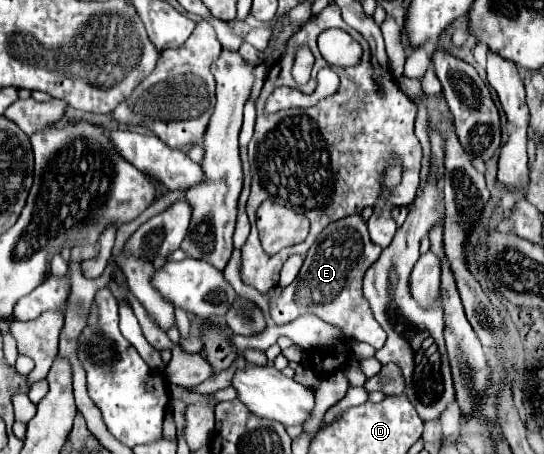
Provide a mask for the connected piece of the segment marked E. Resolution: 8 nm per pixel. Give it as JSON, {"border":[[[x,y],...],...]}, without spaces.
{"border":[[[359,213],[337,219],[321,231],[317,241],[309,249],[297,279],[289,287],[281,289],[281,295],[277,299],[269,299],[271,319],[277,325],[285,325],[301,315],[313,313],[341,331],[341,337],[327,347],[333,353],[321,353],[319,359],[317,353],[311,353],[311,363],[319,373],[337,371],[347,361],[349,341],[363,341],[373,345],[375,349],[381,349],[385,345],[387,335],[381,329],[381,325],[375,321],[371,307],[363,297],[363,289],[361,289],[365,271],[379,259],[379,255],[381,249],[375,247],[375,243],[371,243],[367,225]]]}

